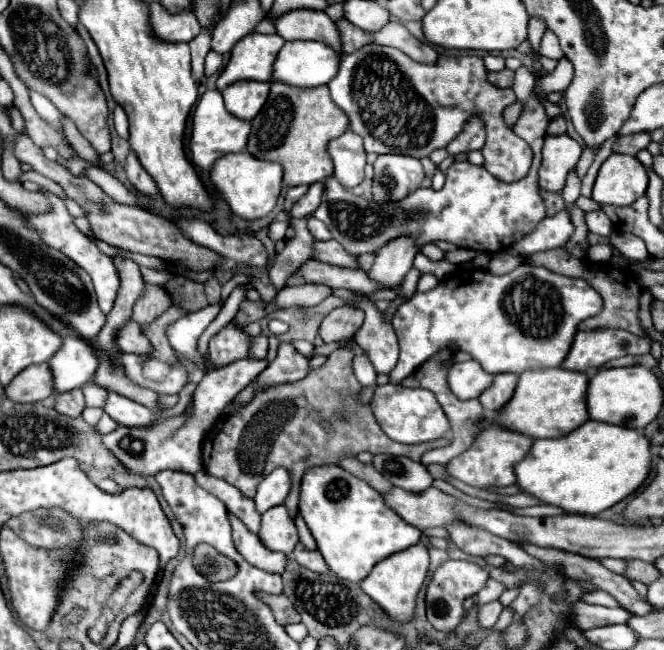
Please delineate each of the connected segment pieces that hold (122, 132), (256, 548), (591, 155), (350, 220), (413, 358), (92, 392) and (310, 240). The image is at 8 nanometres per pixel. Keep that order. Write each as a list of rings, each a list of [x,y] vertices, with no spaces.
[[[117,106],[117,110],[113,112],[113,120],[115,120],[115,130],[117,130],[117,134],[121,136],[121,138],[129,138],[129,128],[127,128],[127,116],[125,116],[125,112],[123,112],[123,108],[121,106]]]
[[[229,514],[229,522],[233,528],[233,540],[235,540],[235,548],[239,550],[241,556],[245,556],[253,566],[267,570],[267,572],[283,572],[287,556],[279,554],[279,552],[271,552],[269,548],[265,548],[265,544],[259,540],[257,534],[247,532],[247,526],[237,518]]]
[[[585,146],[585,148],[583,148],[583,154],[581,154],[579,162],[577,162],[577,172],[579,172],[579,176],[581,176],[581,178],[585,176],[587,168],[593,164],[593,160],[595,160],[595,154],[597,154],[597,152],[599,152],[599,148],[591,148],[591,146]]]
[[[523,112],[515,126],[515,132],[533,148],[533,166],[529,174],[519,182],[501,182],[495,176],[491,176],[485,170],[485,166],[475,166],[469,160],[453,162],[447,170],[445,186],[439,190],[441,198],[445,200],[445,208],[437,216],[419,216],[419,208],[423,208],[423,204],[427,202],[425,196],[419,192],[413,192],[397,204],[379,204],[351,194],[339,184],[335,176],[325,178],[323,204],[319,204],[313,216],[325,222],[333,238],[355,256],[375,252],[387,240],[403,234],[413,236],[419,242],[419,246],[435,240],[447,240],[457,242],[459,248],[469,248],[487,254],[507,250],[519,238],[533,232],[535,226],[545,218],[545,200],[541,198],[537,170],[541,166],[541,148],[547,134],[547,124],[549,116],[545,112]]]
[[[521,264],[509,274],[497,276],[483,268],[467,268],[439,282],[429,292],[415,292],[415,296],[403,302],[393,314],[393,328],[399,338],[399,362],[391,370],[391,382],[401,382],[411,376],[423,362],[431,356],[439,354],[445,348],[455,348],[457,352],[467,352],[475,358],[485,372],[513,372],[521,374],[525,370],[545,370],[557,368],[561,360],[567,356],[573,336],[577,332],[577,324],[585,318],[597,316],[603,310],[603,300],[589,282],[581,278],[571,278],[563,274],[549,272],[547,268],[535,268],[529,264]]]
[[[91,380],[91,382],[87,382],[81,390],[83,390],[83,394],[85,394],[87,406],[99,406],[99,408],[103,408],[105,398],[107,398],[107,388],[103,388],[103,386],[97,384],[95,380]]]
[[[291,220],[295,228],[295,236],[285,244],[285,248],[277,254],[271,270],[269,270],[269,280],[271,284],[281,290],[287,284],[287,278],[307,260],[313,256],[313,244],[317,242],[313,234],[307,228],[305,220]]]

